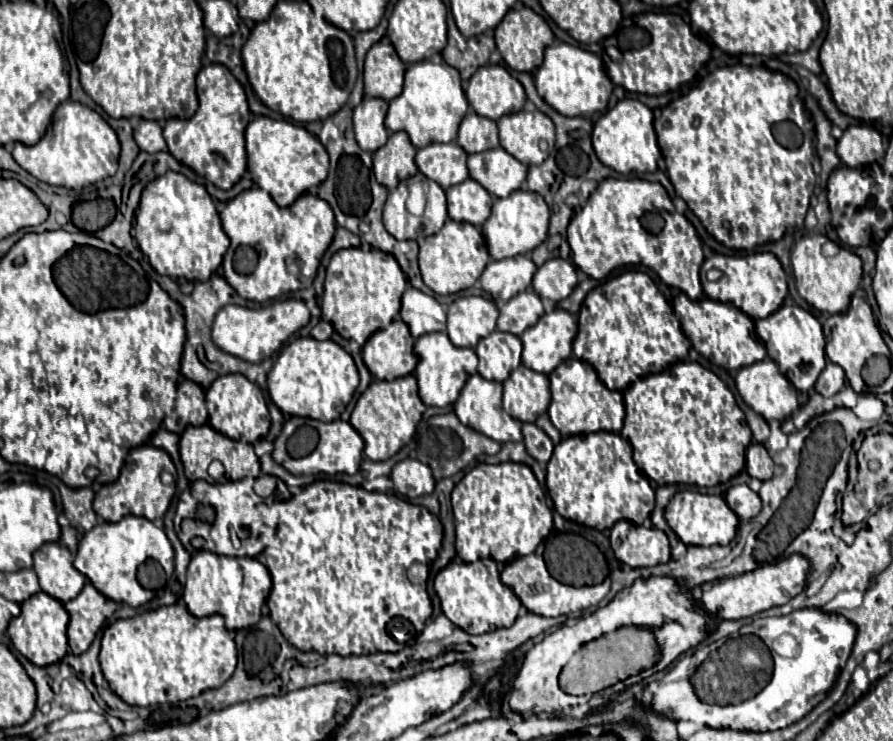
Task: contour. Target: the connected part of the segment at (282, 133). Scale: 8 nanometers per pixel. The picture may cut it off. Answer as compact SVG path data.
M254 117L246 127L248 171L252 181L270 193L280 207L290 207L300 195L320 185L328 177L328 153L324 145L304 127L270 117Z

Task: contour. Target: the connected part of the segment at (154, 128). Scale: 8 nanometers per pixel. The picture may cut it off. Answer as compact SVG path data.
M140 119L134 125L134 139L138 147L146 153L158 153L166 149L166 141L162 137L162 127L156 121L146 121Z

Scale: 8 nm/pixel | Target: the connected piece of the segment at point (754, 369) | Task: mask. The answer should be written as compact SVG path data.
M768 357L754 363L754 365L748 365L748 367L740 369L738 375L736 375L736 387L738 387L738 393L744 399L744 403L748 407L752 407L754 413L762 415L766 421L786 419L788 415L792 415L792 411L798 409L798 391L780 373L778 365L774 365L774 361L770 361Z

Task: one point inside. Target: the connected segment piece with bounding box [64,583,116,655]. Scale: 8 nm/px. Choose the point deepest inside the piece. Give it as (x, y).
(88, 611)

